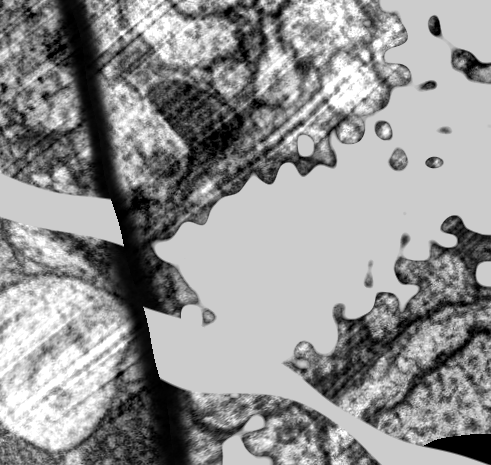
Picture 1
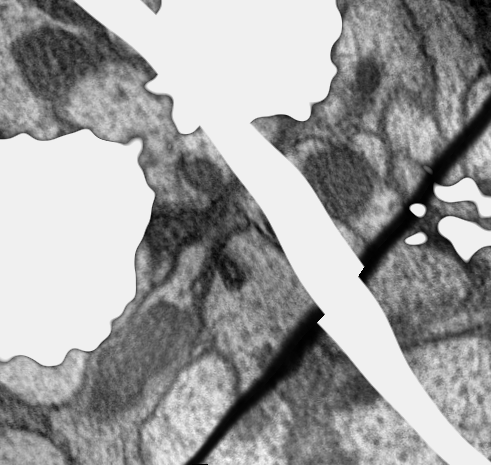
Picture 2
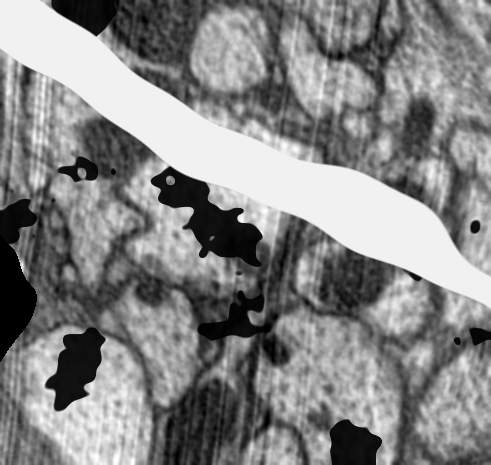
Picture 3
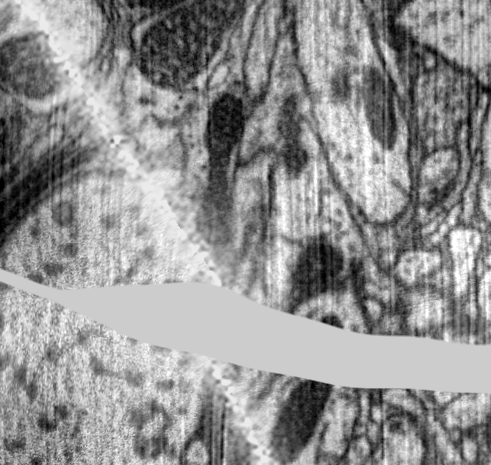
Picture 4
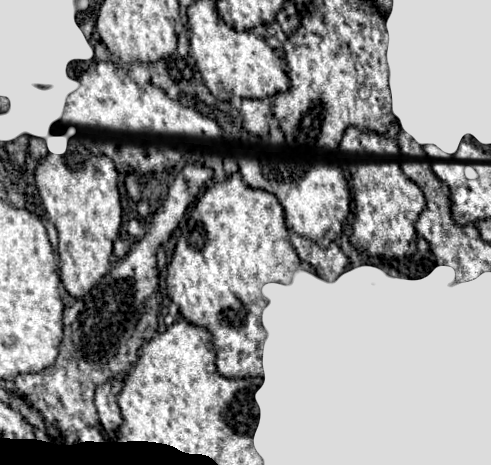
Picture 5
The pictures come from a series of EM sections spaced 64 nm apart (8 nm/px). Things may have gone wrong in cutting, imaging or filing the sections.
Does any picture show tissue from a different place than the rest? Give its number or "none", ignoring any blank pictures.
4

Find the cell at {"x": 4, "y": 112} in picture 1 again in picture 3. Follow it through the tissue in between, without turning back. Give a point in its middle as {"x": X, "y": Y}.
{"x": 39, "y": 171}

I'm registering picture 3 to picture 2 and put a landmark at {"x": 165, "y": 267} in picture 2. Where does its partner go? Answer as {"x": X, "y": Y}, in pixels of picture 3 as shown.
{"x": 214, "y": 347}

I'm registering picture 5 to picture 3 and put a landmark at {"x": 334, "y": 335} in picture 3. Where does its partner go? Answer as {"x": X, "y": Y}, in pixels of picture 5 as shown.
{"x": 260, "y": 216}

